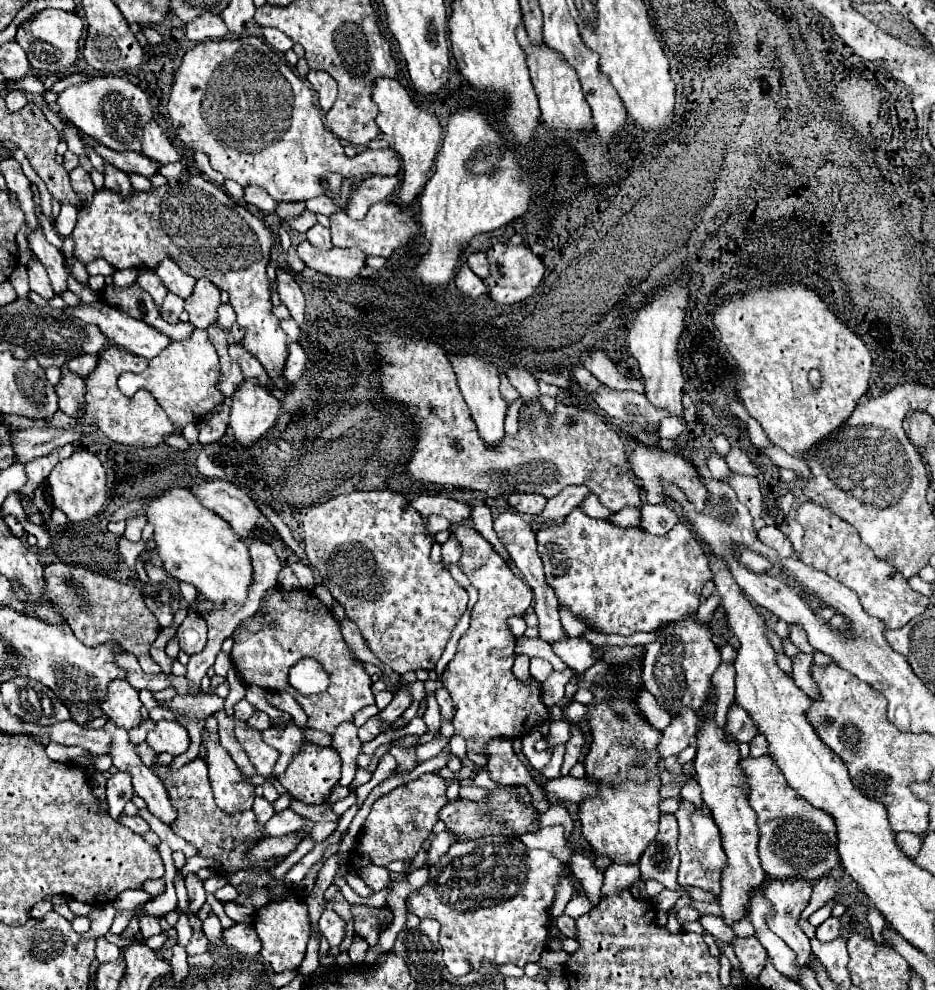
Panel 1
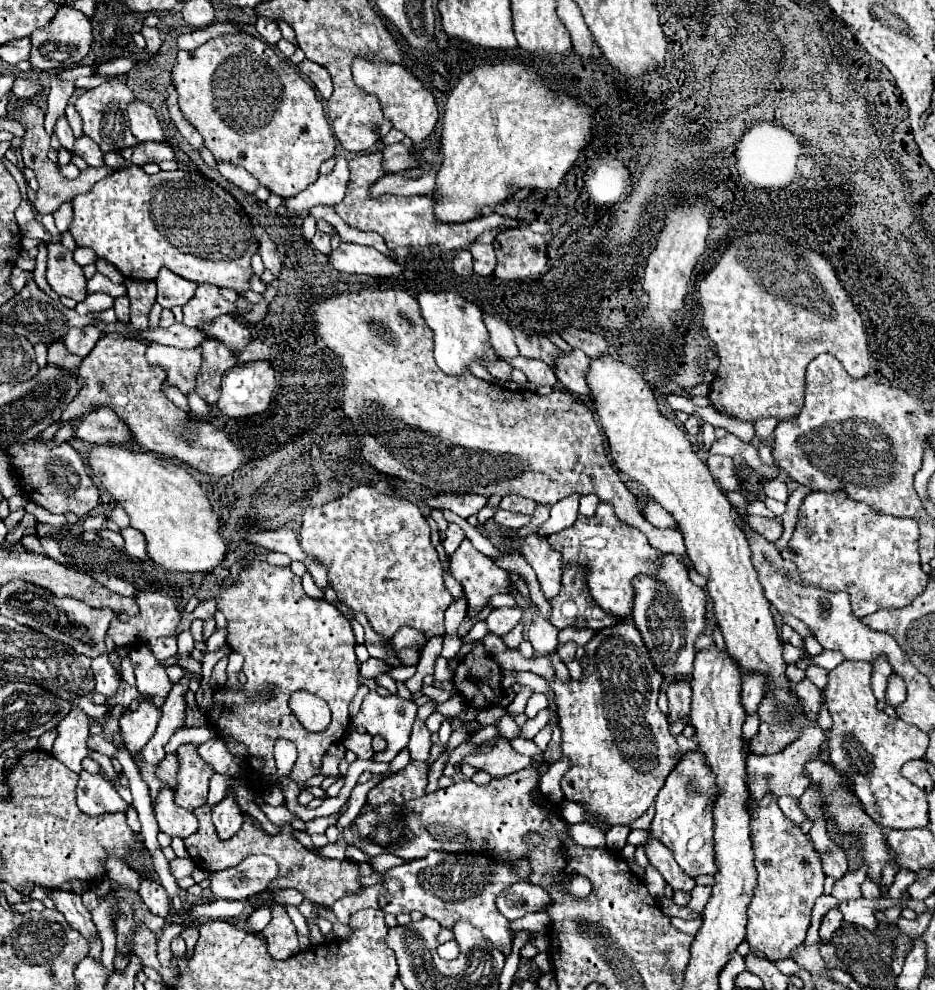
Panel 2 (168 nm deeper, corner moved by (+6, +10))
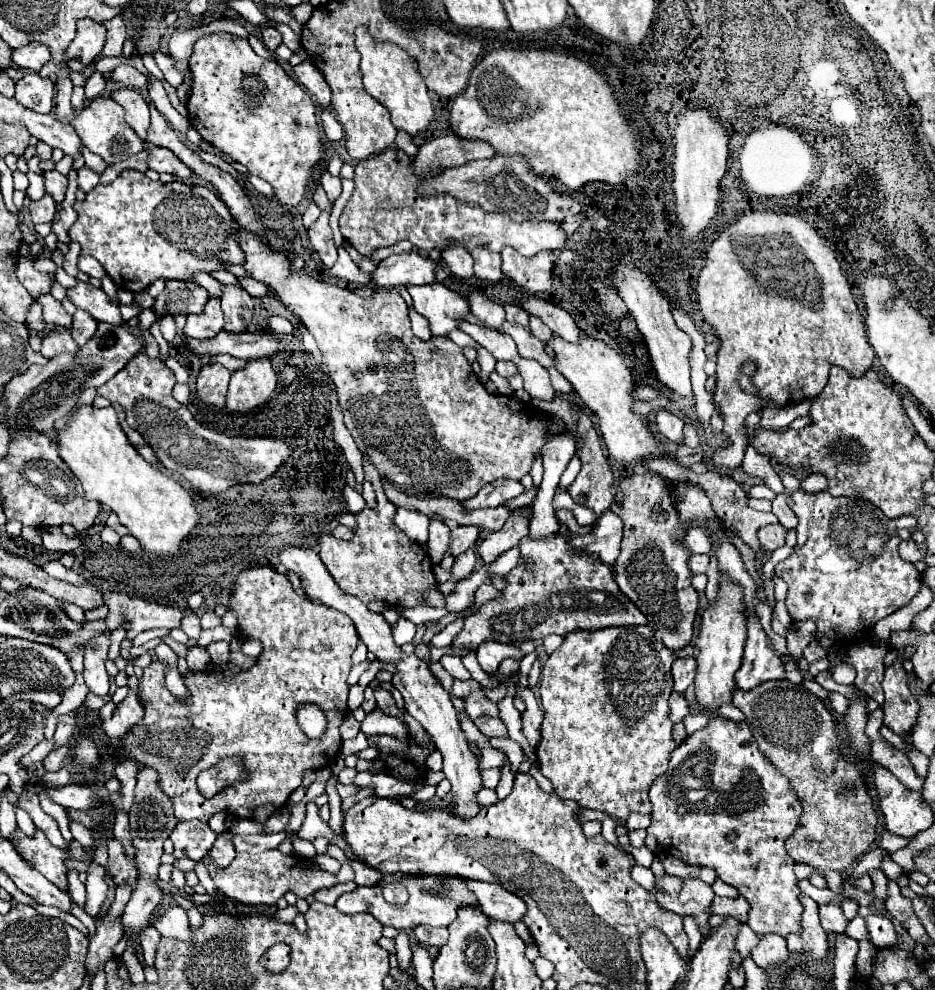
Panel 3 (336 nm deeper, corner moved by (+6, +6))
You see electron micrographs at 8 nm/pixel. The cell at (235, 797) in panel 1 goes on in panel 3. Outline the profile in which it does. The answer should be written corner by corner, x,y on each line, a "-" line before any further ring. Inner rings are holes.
228,831
220,833
214,847
212,847
212,851
210,851
210,857
214,859
214,865
218,869
226,869
226,865
230,865
234,855
236,855
234,845
230,843
230,837
232,837
232,833
228,833

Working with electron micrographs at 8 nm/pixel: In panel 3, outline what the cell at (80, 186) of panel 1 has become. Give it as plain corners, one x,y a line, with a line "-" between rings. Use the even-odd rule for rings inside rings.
46,171
44,179
46,179
46,193
56,203
62,203
64,195
66,195
66,187
68,187
68,177
58,173
58,171

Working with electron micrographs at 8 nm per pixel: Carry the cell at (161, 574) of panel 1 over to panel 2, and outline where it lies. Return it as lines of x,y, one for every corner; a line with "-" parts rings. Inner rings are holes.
126,527
126,529
122,529
120,531
122,533
122,537
124,537
124,541
126,541
126,551
128,551
128,555
132,555
132,557
136,557
136,559
148,559
148,555
146,555
146,539
144,539
144,535
138,531
138,529
134,529
134,527

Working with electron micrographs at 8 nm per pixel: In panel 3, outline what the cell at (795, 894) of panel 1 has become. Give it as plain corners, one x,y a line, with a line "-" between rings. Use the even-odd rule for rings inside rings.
718,717
710,719
704,729
688,735
674,749
668,771
652,783
650,801
654,807
648,833
656,835
664,851
686,865
710,867
724,883
734,885
752,905
748,927
758,937
764,933
786,937
788,933
800,931
800,889
796,887
794,861
786,853
784,841
794,833
798,817
802,815
802,805
796,791
790,787
790,781
758,751
758,745
744,721
736,723
726,717
-
732,831
736,833
734,841
728,839

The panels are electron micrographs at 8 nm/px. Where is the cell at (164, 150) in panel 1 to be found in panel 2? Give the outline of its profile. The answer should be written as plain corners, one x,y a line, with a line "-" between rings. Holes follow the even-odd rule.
144,101
130,103
128,119
130,119
130,131
138,141
166,141
154,109
148,107

